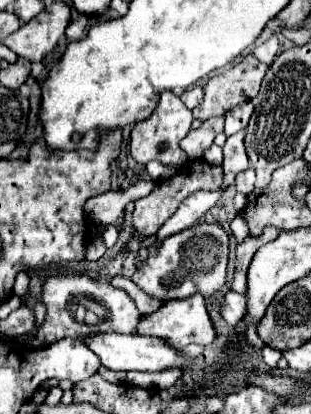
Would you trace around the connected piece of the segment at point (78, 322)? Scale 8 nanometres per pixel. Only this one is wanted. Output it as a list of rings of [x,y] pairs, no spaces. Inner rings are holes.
[[[71,273],[71,275],[53,275],[47,277],[43,283],[43,301],[47,305],[47,319],[41,327],[41,331],[37,331],[37,339],[31,343],[31,347],[47,347],[51,343],[55,343],[55,339],[61,337],[85,337],[89,333],[135,333],[135,327],[141,319],[141,313],[137,311],[133,299],[121,291],[115,289],[109,281],[99,281],[99,279],[91,279],[85,273]],[[87,301],[95,301],[99,305],[105,307],[105,321],[101,319],[95,325],[85,323],[85,303]]]

